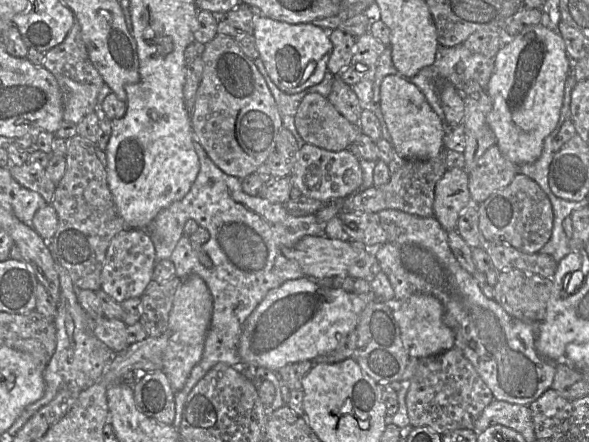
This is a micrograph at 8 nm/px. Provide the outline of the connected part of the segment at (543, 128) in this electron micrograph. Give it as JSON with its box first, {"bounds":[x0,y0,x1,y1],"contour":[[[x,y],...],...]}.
{"bounds":[487,24,571,166],"contour":[[[541,24],[526,28],[513,38],[508,38],[494,57],[494,72],[487,86],[492,108],[487,123],[496,137],[496,146],[512,163],[520,166],[536,161],[543,150],[545,138],[556,129],[563,105],[565,83],[571,71],[563,38]]]}

